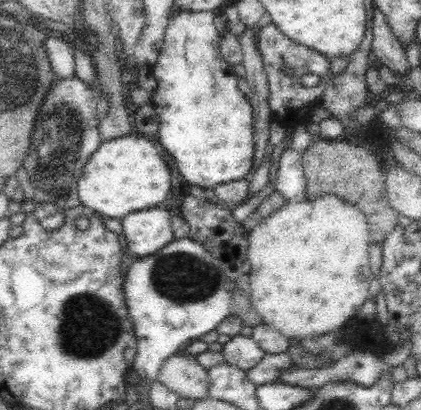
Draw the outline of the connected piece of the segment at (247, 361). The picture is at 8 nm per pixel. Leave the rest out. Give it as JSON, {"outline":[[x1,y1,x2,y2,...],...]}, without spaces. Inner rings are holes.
{"outline":[[236,335,230,337,230,341,224,343,225,363,240,370,248,370,257,365,262,360,265,352,258,346,258,343,251,337]]}

